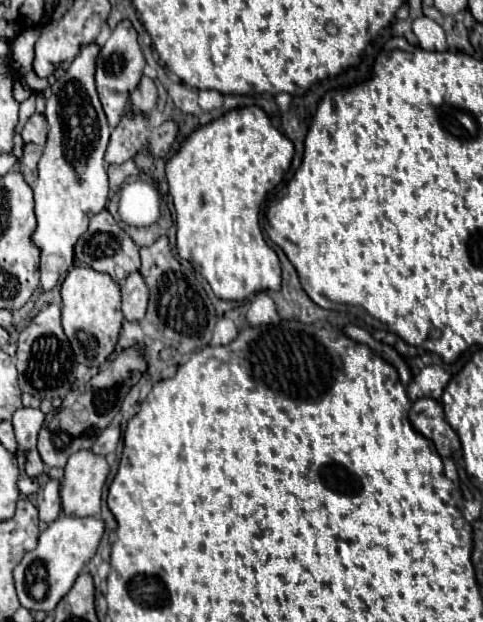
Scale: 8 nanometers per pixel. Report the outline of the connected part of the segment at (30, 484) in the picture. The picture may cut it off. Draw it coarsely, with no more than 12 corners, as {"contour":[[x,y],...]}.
{"contour":[[28,476],[17,482],[22,495],[29,496],[39,489],[35,479]]}

